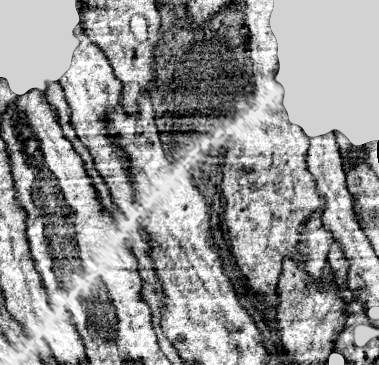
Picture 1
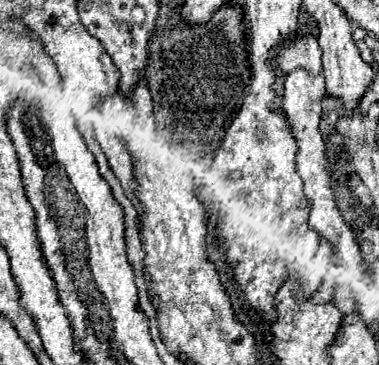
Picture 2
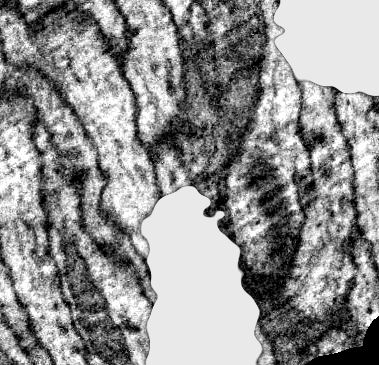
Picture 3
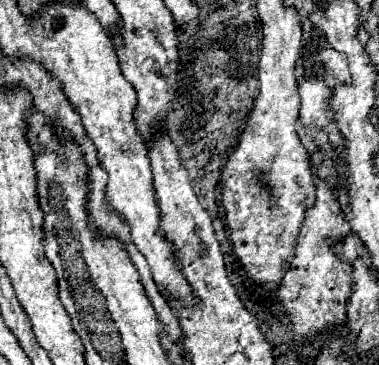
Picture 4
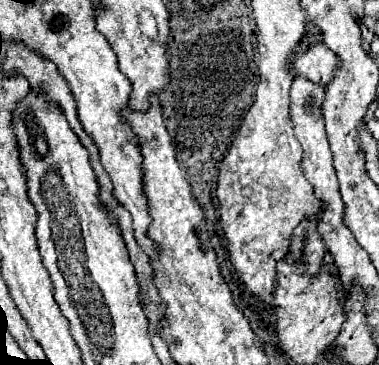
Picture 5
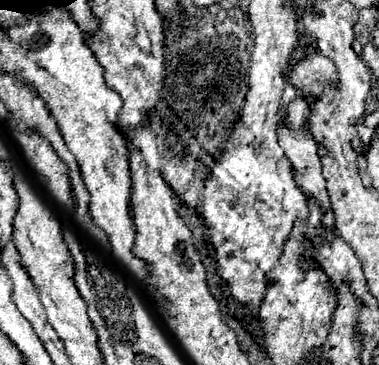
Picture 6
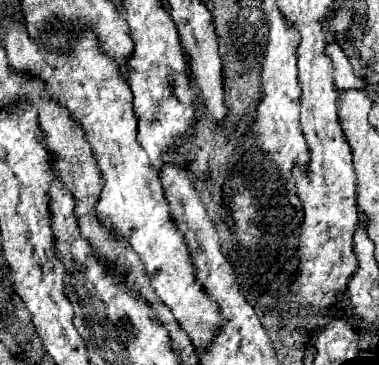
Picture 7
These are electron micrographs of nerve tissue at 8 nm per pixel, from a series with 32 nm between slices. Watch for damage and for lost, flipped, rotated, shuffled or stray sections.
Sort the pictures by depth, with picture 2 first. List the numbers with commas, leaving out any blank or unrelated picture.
2, 1, 5, 6, 4, 3, 7

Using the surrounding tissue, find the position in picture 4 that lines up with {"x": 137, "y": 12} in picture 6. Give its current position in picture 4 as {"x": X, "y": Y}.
{"x": 147, "y": 3}

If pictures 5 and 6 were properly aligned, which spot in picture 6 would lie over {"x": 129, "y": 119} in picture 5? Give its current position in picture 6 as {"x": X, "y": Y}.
{"x": 116, "y": 131}

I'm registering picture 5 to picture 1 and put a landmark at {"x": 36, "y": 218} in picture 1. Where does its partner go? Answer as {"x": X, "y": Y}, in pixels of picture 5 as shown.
{"x": 42, "y": 212}

